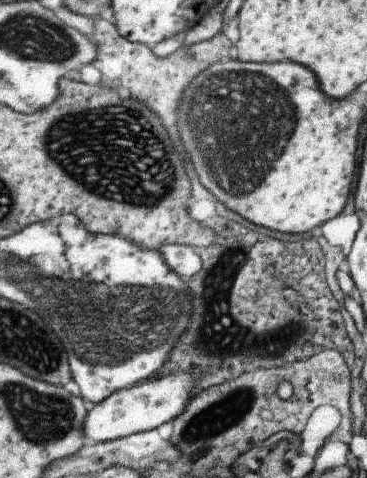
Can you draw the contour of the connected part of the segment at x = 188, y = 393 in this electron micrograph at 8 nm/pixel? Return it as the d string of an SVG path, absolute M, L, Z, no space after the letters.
M174 373L161 379L150 378L128 389L118 390L96 403L84 415L81 424L83 442L85 445L101 443L155 429L179 415L198 392L200 389L195 388L194 376L192 378L188 374L174 376Z

